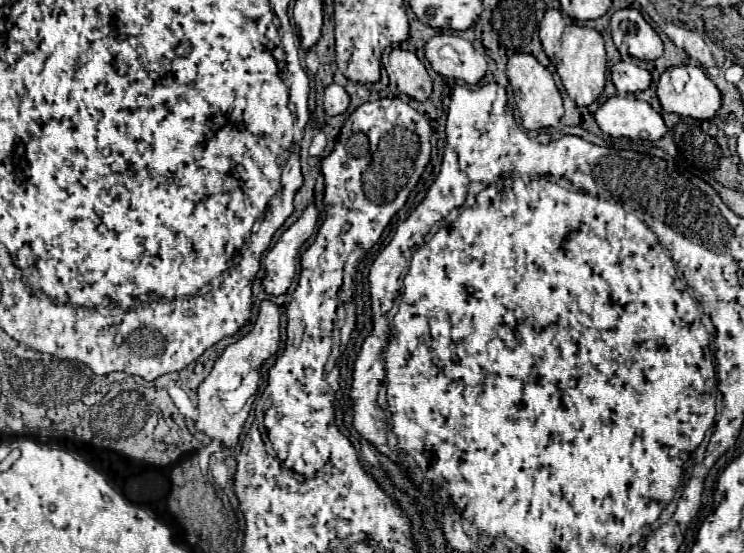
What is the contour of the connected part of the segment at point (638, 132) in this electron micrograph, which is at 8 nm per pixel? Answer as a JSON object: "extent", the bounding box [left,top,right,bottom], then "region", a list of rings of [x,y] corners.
{"extent":[595,97,667,139],"region":[[[611,97],[595,113],[603,133],[629,139],[661,139],[667,133],[663,117],[645,101],[635,97]]]}

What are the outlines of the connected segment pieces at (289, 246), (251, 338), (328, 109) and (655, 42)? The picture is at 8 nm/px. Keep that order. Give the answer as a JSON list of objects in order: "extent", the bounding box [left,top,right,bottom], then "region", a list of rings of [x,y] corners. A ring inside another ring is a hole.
[{"extent":[263,205,317,295],"region":[[[309,205],[303,211],[303,215],[281,235],[281,239],[267,253],[263,289],[269,295],[283,295],[291,287],[299,249],[313,235],[315,223],[317,223],[317,209],[315,205]]]},{"extent":[195,301,279,447],"region":[[[263,301],[261,311],[255,319],[253,329],[229,345],[225,353],[215,361],[211,373],[205,377],[205,381],[199,385],[199,403],[197,403],[197,419],[195,427],[197,431],[205,433],[211,439],[221,441],[225,447],[235,447],[241,435],[241,429],[249,417],[251,401],[253,397],[239,397],[239,387],[245,383],[245,377],[251,375],[251,371],[259,371],[263,361],[277,353],[279,349],[279,307],[273,301]]]},{"extent":[323,83,349,117],"region":[[[337,83],[329,85],[329,87],[325,89],[323,107],[325,107],[325,113],[331,115],[331,117],[345,113],[347,107],[349,107],[349,95],[347,95],[347,91],[345,91],[341,85],[337,85]]]},{"extent":[611,9,663,61],"region":[[[621,9],[611,17],[611,25],[627,25],[625,43],[629,45],[629,55],[643,61],[653,61],[663,55],[663,41],[657,31],[643,19],[637,9]]]}]

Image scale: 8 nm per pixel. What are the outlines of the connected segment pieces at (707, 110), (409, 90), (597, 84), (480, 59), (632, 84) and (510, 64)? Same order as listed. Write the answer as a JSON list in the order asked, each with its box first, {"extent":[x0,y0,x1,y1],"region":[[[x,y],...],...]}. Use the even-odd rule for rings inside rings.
[{"extent":[657,65,721,121],"region":[[[687,65],[689,81],[681,93],[673,89],[669,73],[671,71],[667,69],[657,85],[657,97],[665,111],[701,121],[715,117],[721,107],[721,93],[715,83],[703,73],[703,69]]]},{"extent":[389,47,431,101],"region":[[[397,47],[389,53],[389,65],[395,73],[397,89],[401,93],[417,101],[425,101],[431,95],[431,75],[415,53]]]},{"extent":[539,9,607,107],"region":[[[549,9],[539,25],[539,37],[543,43],[543,51],[547,53],[549,61],[555,65],[557,75],[561,77],[561,83],[567,91],[567,95],[579,105],[587,107],[593,101],[599,99],[599,95],[605,89],[607,83],[607,57],[603,39],[595,29],[579,27],[575,23],[567,23],[557,9]]]},{"extent":[425,33,487,85],"region":[[[439,33],[431,37],[425,47],[425,57],[435,73],[461,79],[469,85],[477,85],[487,71],[485,55],[475,51],[467,39],[451,33]]]},{"extent":[611,61,651,93],"region":[[[623,61],[613,65],[611,79],[619,93],[645,91],[651,85],[651,73],[647,69],[641,69],[635,63],[623,63]]]},{"extent":[507,53,563,129],"region":[[[517,53],[507,61],[507,77],[515,93],[515,103],[521,113],[521,125],[525,129],[543,129],[543,127],[557,127],[563,117],[563,101],[559,89],[555,87],[553,75],[533,57],[527,53]]]}]

